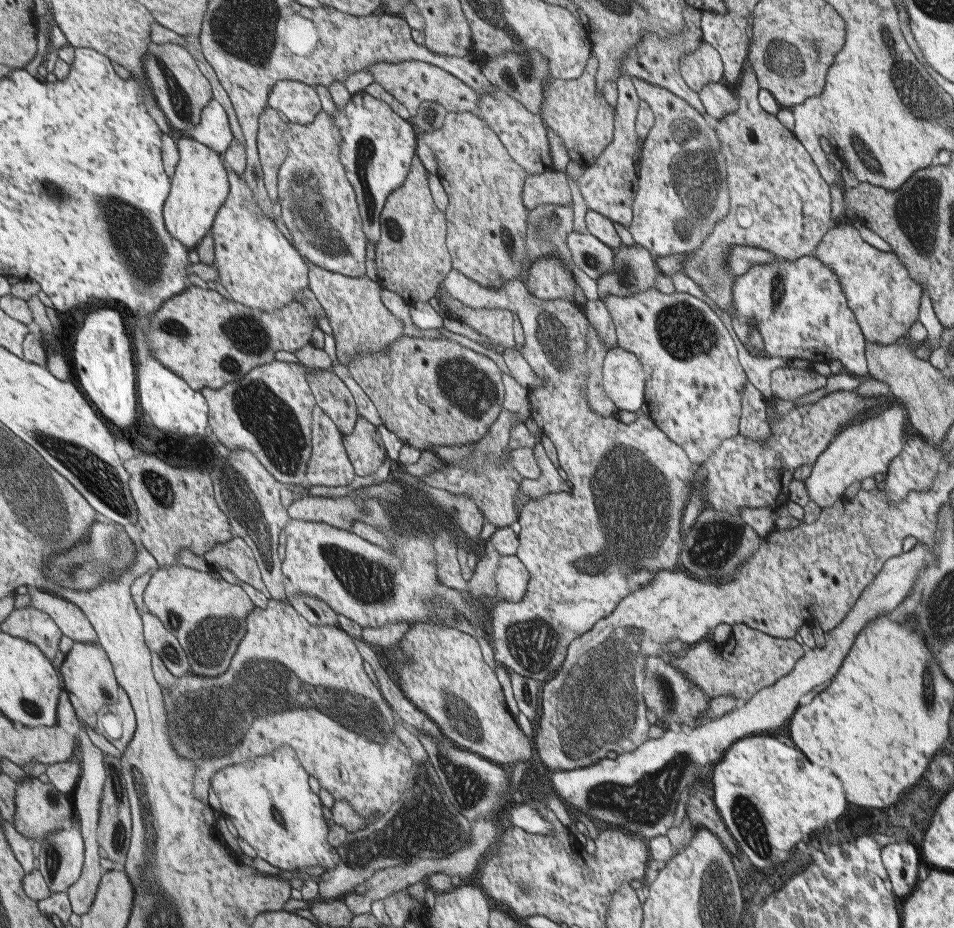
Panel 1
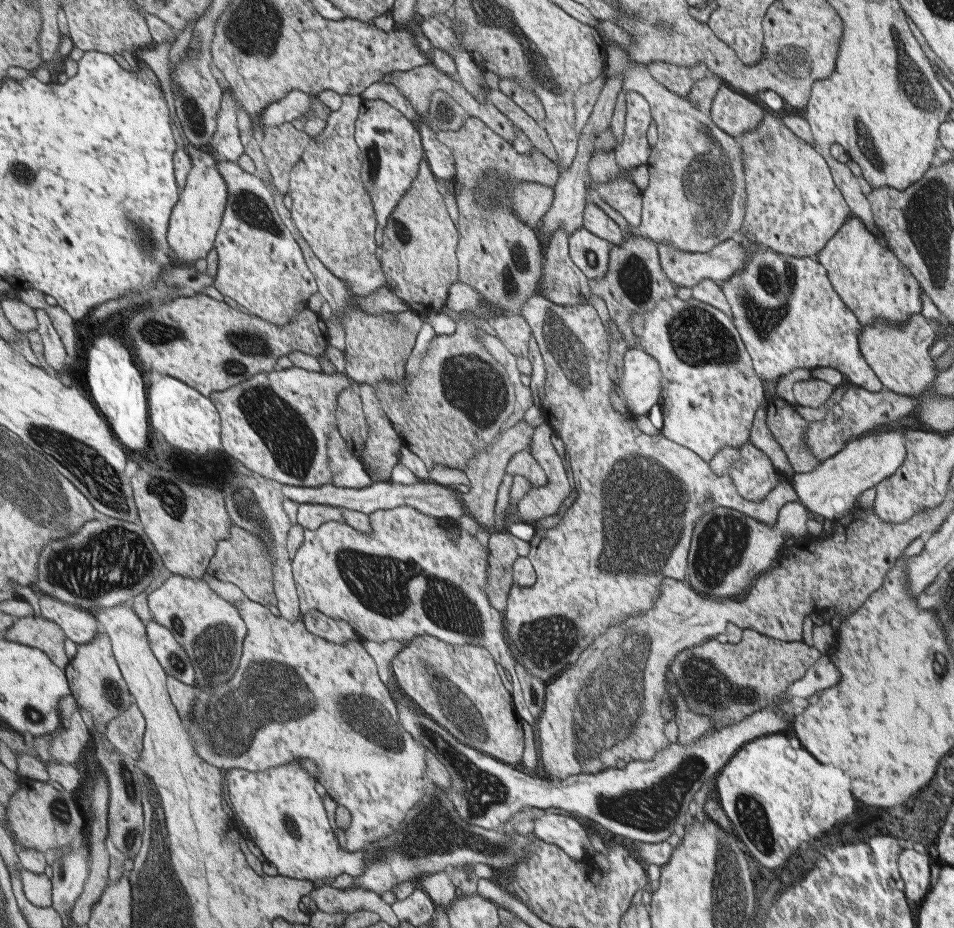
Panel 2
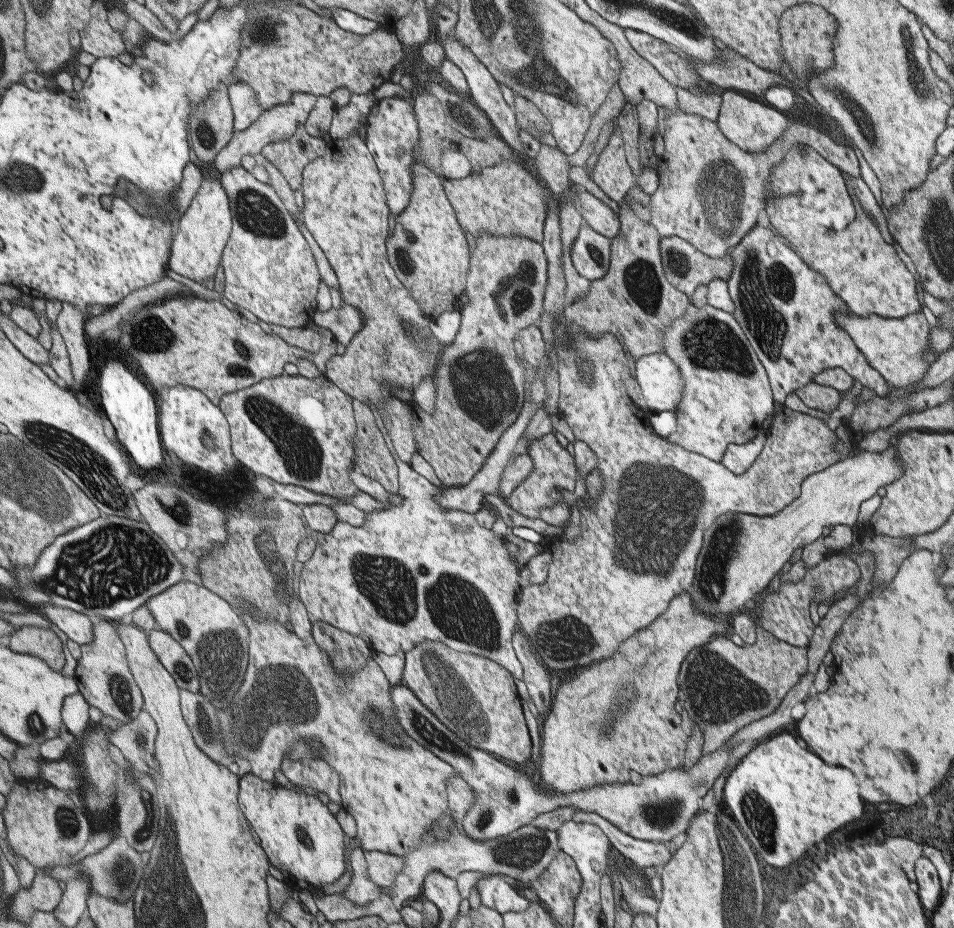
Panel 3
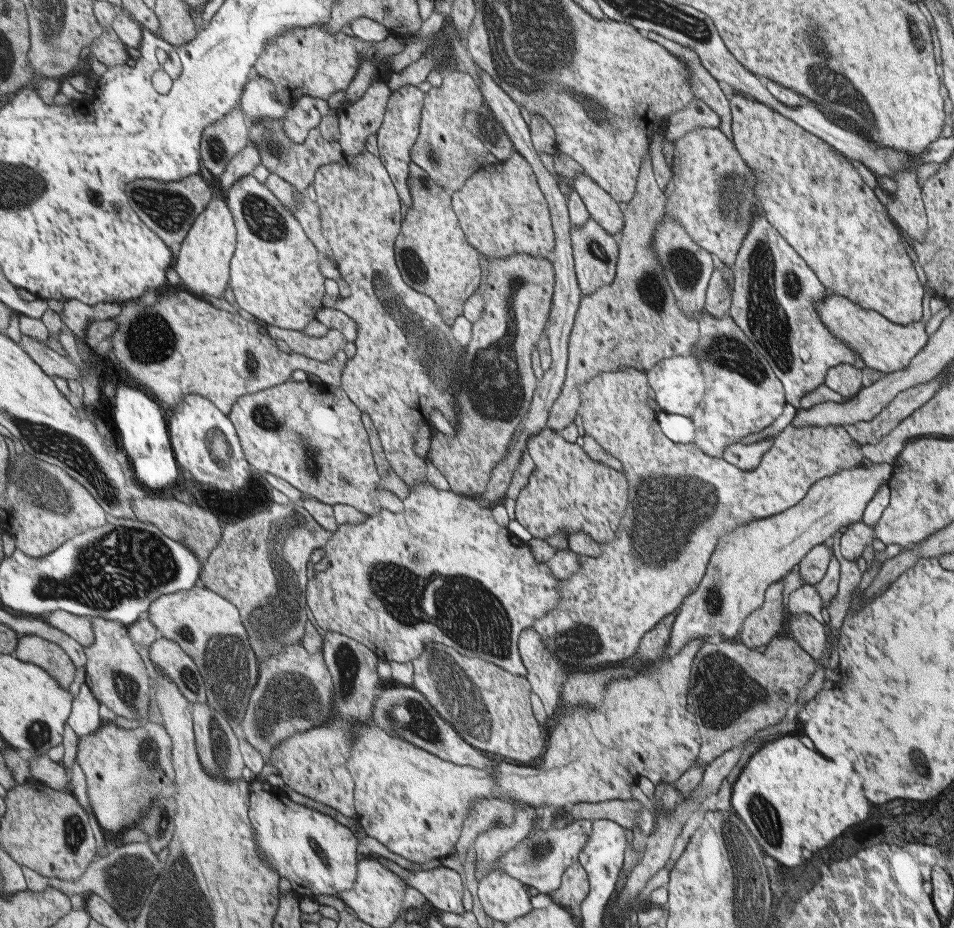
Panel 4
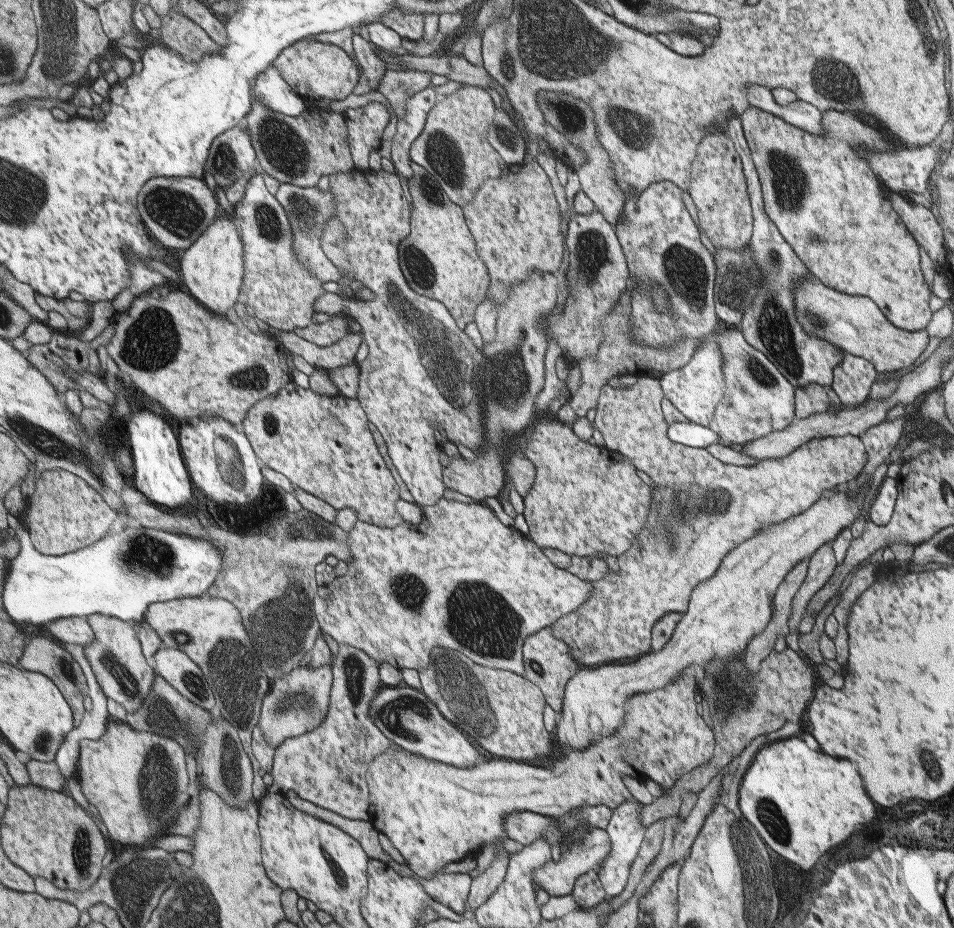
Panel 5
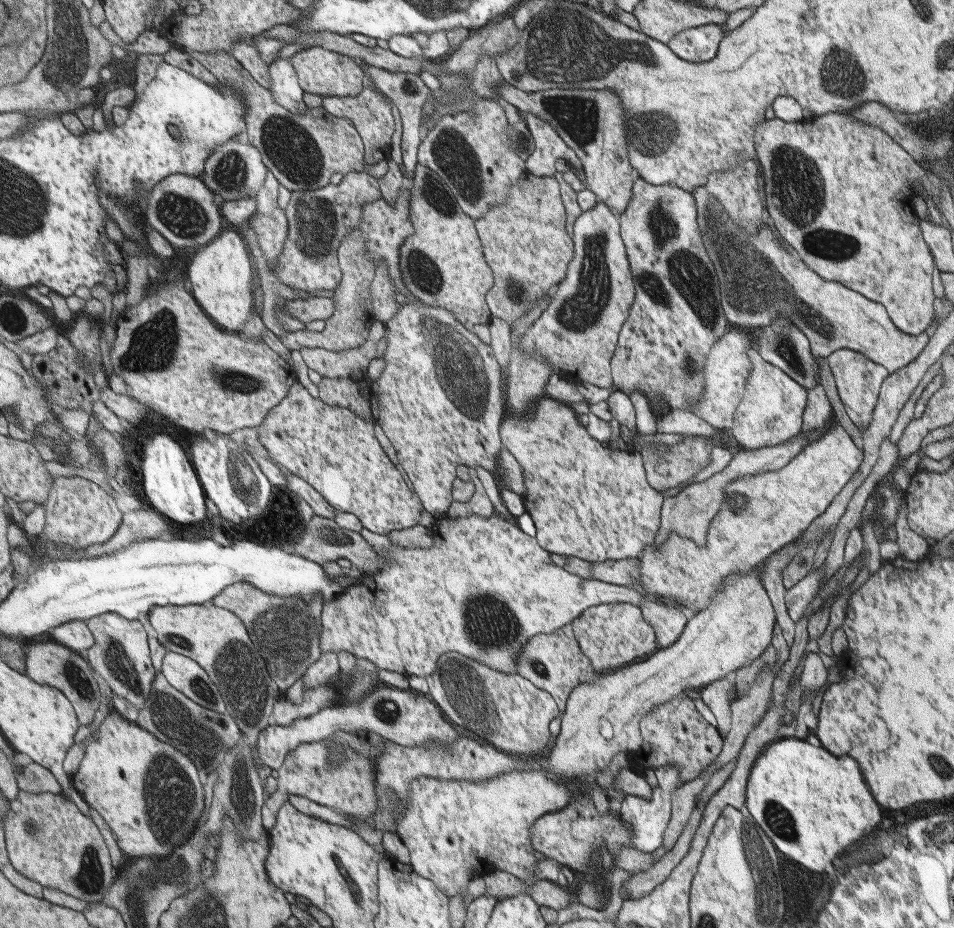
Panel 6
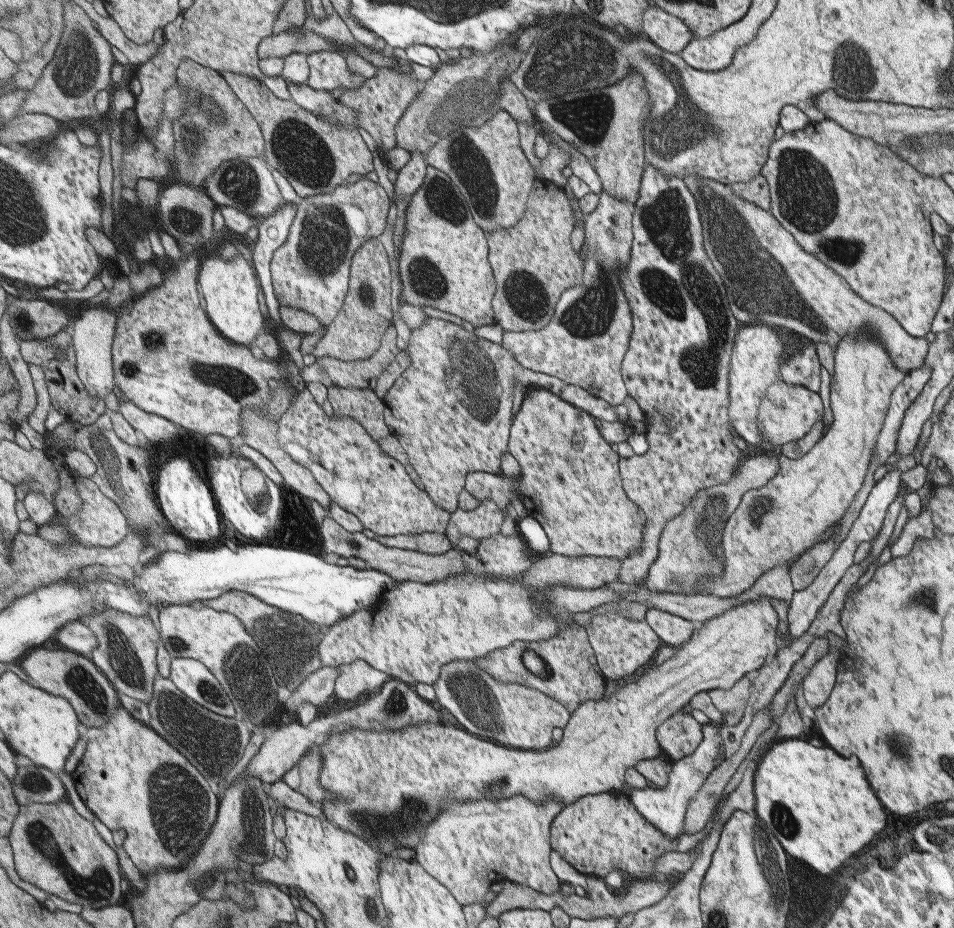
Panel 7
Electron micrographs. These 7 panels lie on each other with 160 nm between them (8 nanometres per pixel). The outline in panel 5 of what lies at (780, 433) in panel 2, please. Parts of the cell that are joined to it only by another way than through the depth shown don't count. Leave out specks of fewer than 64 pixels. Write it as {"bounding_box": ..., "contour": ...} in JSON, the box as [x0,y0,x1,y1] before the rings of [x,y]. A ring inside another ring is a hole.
{"bounding_box":[549,376,868,666],"contour":[[[637,376],[635,384],[627,388],[604,384],[593,408],[595,416],[591,426],[601,433],[602,446],[626,456],[655,483],[653,504],[657,523],[646,528],[641,540],[632,543],[624,554],[616,557],[619,571],[608,569],[603,578],[590,581],[594,588],[589,599],[549,627],[551,634],[567,646],[569,656],[580,666],[636,662],[639,657],[653,653],[652,631],[655,623],[668,613],[688,610],[693,588],[714,575],[729,551],[755,536],[755,532],[808,510],[825,491],[837,486],[849,486],[868,462],[868,453],[860,437],[846,434],[812,438],[783,458],[764,458],[753,466],[724,464],[707,449],[691,448],[667,439],[661,420],[661,398],[664,395],[661,389],[659,379],[647,376]]]}

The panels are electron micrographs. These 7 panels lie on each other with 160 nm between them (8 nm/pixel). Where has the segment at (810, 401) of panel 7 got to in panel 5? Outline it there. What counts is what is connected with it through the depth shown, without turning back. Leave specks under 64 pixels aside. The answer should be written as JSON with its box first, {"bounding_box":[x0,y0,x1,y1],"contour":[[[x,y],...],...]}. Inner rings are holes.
{"bounding_box":[707,329,795,446],"contour":[[[724,329],[713,332],[716,343],[722,352],[722,375],[724,380],[724,395],[721,403],[714,409],[711,423],[707,428],[718,434],[718,442],[723,446],[730,444],[744,445],[751,440],[761,438],[770,432],[783,430],[795,419],[795,388],[775,368],[775,365],[758,350],[745,342],[743,335],[737,329]]]}

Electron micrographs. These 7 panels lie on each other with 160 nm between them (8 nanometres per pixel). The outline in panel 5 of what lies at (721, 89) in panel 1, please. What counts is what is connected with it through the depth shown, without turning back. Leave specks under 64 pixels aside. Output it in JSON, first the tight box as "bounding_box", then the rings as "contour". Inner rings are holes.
{"bounding_box":[739,105,932,332],"contour":[[[750,105],[739,116],[743,138],[751,152],[751,162],[759,177],[764,212],[780,235],[791,245],[797,258],[815,280],[849,292],[851,296],[867,296],[877,304],[884,316],[897,328],[907,332],[924,330],[932,318],[929,312],[929,288],[919,270],[919,248],[905,226],[899,226],[899,216],[889,202],[889,190],[884,187],[867,161],[853,152],[855,147],[869,151],[895,150],[883,140],[876,129],[862,122],[854,112],[824,111],[821,117],[822,133],[815,136],[797,128],[781,117]]]}

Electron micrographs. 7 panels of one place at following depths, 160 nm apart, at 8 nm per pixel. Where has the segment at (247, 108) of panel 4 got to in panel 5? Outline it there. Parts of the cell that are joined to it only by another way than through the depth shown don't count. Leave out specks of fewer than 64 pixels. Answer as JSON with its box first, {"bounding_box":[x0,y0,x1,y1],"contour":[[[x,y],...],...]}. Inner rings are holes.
{"bounding_box":[251,66,308,117],"contour":[[[275,66],[269,67],[256,78],[251,93],[254,101],[261,101],[274,111],[293,117],[308,113],[305,100]]]}

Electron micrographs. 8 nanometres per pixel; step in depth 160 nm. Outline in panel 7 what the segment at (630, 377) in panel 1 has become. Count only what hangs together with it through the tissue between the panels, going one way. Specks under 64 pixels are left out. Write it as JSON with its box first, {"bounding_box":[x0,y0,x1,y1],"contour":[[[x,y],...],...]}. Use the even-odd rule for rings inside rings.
{"bounding_box":[728,325,787,450],"contour":[[[741,325],[736,331],[731,351],[731,366],[728,372],[728,421],[734,428],[735,435],[741,437],[747,444],[769,450],[771,446],[767,441],[762,441],[762,432],[757,426],[758,407],[761,398],[768,392],[768,386],[781,379],[778,366],[784,362],[787,354],[787,343],[777,336],[775,330],[769,325]]]}

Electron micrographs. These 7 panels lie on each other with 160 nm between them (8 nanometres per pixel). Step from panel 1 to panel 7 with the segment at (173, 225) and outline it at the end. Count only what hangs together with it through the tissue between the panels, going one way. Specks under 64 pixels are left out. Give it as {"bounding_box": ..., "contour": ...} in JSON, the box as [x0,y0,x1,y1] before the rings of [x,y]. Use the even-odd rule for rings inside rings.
{"bounding_box":[199,250,265,346],"contour":[[[241,250],[238,256],[230,260],[221,255],[207,257],[199,272],[199,280],[201,280],[199,284],[202,294],[205,295],[209,316],[212,316],[217,328],[231,341],[241,346],[249,346],[260,336],[265,326],[265,318],[259,308],[259,292],[261,292],[259,279],[251,264],[242,256],[242,252]]]}

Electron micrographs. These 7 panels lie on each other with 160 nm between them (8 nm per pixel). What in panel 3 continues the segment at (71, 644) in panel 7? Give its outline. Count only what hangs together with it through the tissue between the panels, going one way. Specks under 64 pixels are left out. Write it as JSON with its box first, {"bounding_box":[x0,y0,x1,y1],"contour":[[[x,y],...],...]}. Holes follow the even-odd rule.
{"bounding_box":[44,604,96,646],"contour":[[[48,604],[44,608],[44,613],[50,622],[77,645],[83,646],[94,642],[94,624],[96,620],[93,617],[53,604]]]}

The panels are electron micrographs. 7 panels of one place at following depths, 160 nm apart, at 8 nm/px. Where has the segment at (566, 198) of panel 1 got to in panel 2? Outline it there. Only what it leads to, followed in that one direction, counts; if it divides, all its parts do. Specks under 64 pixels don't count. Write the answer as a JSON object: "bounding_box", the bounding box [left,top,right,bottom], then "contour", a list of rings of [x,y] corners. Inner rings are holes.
{"bounding_box":[508,182,554,228],"contour":[[[521,182],[508,190],[515,214],[531,228],[538,227],[541,217],[552,207],[554,194],[553,188],[535,182]]]}

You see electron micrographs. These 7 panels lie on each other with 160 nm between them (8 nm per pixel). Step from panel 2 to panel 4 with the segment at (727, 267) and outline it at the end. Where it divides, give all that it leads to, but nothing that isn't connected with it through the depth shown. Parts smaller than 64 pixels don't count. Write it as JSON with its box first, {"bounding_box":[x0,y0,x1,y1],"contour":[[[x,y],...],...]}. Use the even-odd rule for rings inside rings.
{"bounding_box":[652,218,713,320],"contour":[[[664,218],[662,223],[657,224],[652,236],[652,247],[658,262],[662,266],[663,276],[669,289],[674,293],[674,299],[679,310],[687,317],[697,320],[699,314],[702,314],[705,307],[705,288],[713,264],[711,264],[711,254],[704,248],[701,248],[696,241],[686,232],[681,224]]]}

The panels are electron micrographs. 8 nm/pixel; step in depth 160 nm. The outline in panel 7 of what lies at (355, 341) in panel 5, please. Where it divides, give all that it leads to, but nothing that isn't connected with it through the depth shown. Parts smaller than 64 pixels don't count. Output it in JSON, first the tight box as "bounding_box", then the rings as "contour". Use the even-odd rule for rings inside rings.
{"bounding_box":[315,326,402,388],"contour":[[[391,326],[383,337],[383,344],[381,348],[371,357],[365,360],[352,360],[351,362],[345,362],[332,356],[319,356],[315,359],[315,362],[325,368],[329,378],[333,381],[334,385],[343,388],[373,388],[373,380],[377,380],[389,366],[391,362],[396,359],[396,356],[402,351],[397,346],[397,328]]]}

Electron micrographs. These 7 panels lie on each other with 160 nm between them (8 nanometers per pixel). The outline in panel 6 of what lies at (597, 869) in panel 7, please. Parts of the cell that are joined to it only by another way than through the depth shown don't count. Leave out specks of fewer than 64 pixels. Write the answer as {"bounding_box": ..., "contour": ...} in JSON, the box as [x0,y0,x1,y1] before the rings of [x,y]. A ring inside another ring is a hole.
{"bounding_box":[531,793,632,871],"contour":[[[589,793],[569,798],[567,806],[557,812],[537,816],[531,832],[537,852],[556,860],[558,864],[578,871],[587,870],[591,866],[589,856],[599,852],[601,846],[611,855],[618,854],[622,846],[632,846],[632,826],[623,822],[619,814],[598,814]]]}

